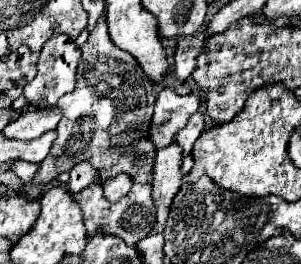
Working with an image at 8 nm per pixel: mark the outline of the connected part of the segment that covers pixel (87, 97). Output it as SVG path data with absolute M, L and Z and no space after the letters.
M105 16L97 20L89 40L81 46L75 90L65 94L57 106L63 110L63 118L57 126L57 140L49 156L41 162L41 170L33 184L23 184L27 198L35 200L47 182L57 178L61 172L69 172L79 162L91 162L103 180L125 172L133 182L153 182L155 146L149 140L155 106L153 82L129 52L123 52L111 42Z

